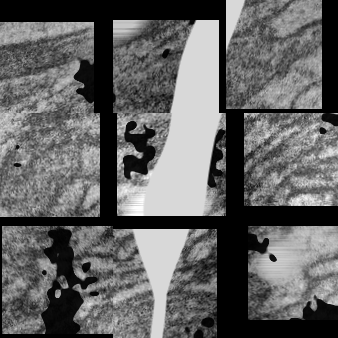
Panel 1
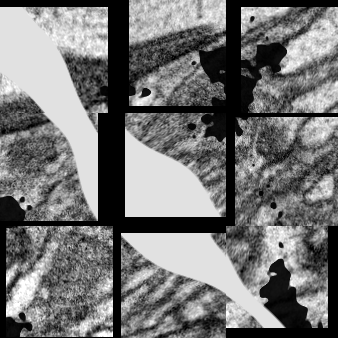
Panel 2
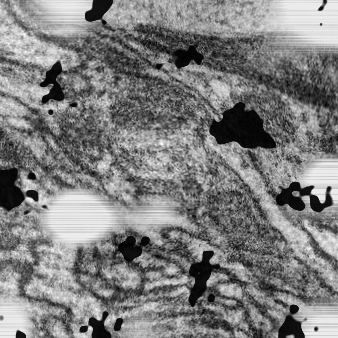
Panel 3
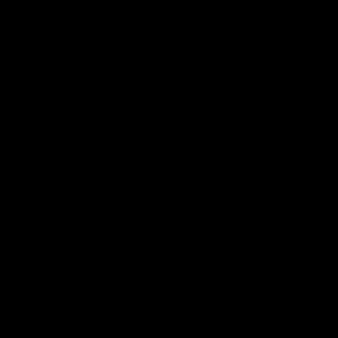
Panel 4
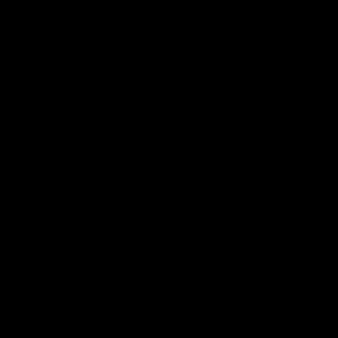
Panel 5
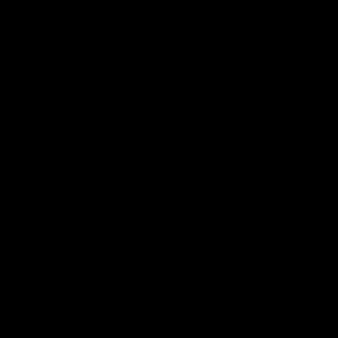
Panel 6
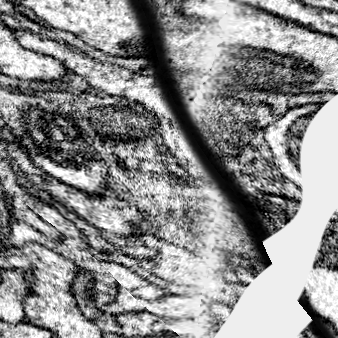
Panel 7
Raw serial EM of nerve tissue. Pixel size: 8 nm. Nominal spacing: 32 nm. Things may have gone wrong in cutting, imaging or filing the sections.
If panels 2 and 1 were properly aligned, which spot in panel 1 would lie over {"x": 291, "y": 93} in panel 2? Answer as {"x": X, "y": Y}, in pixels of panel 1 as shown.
{"x": 290, "y": 55}

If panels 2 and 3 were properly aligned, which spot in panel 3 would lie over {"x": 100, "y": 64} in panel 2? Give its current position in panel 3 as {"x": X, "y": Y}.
{"x": 227, "y": 44}

